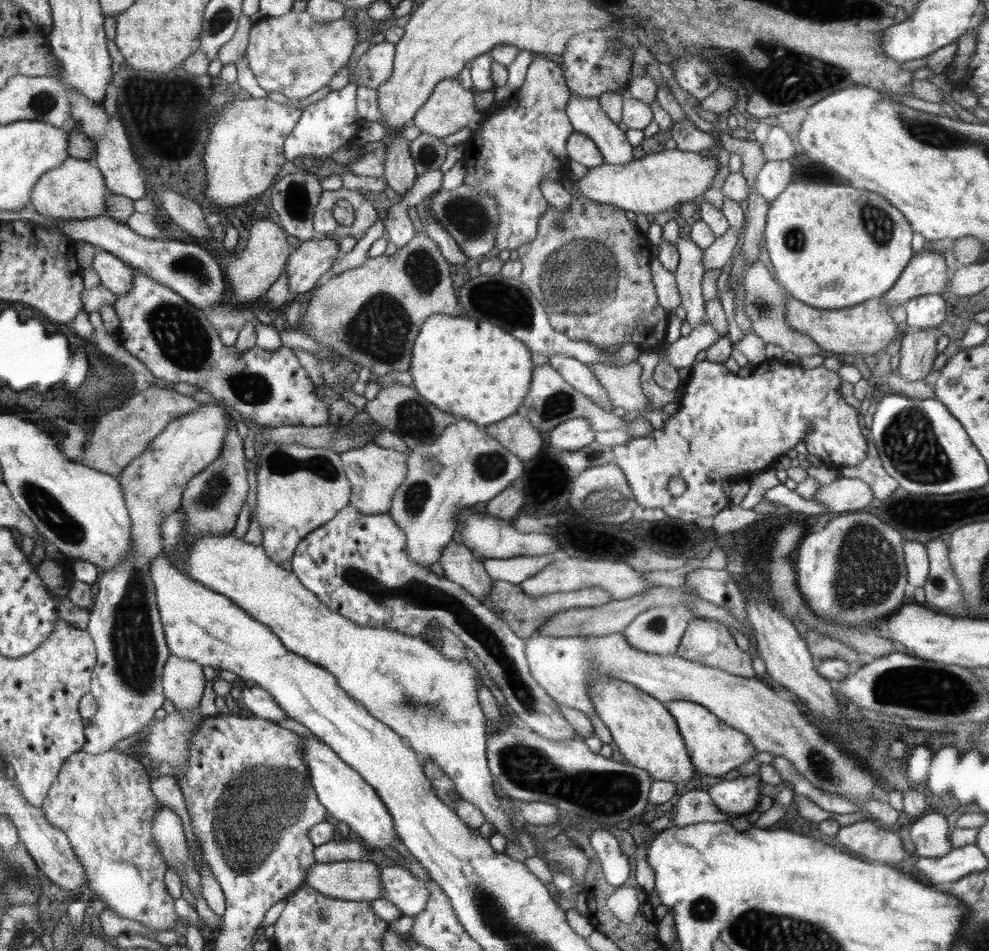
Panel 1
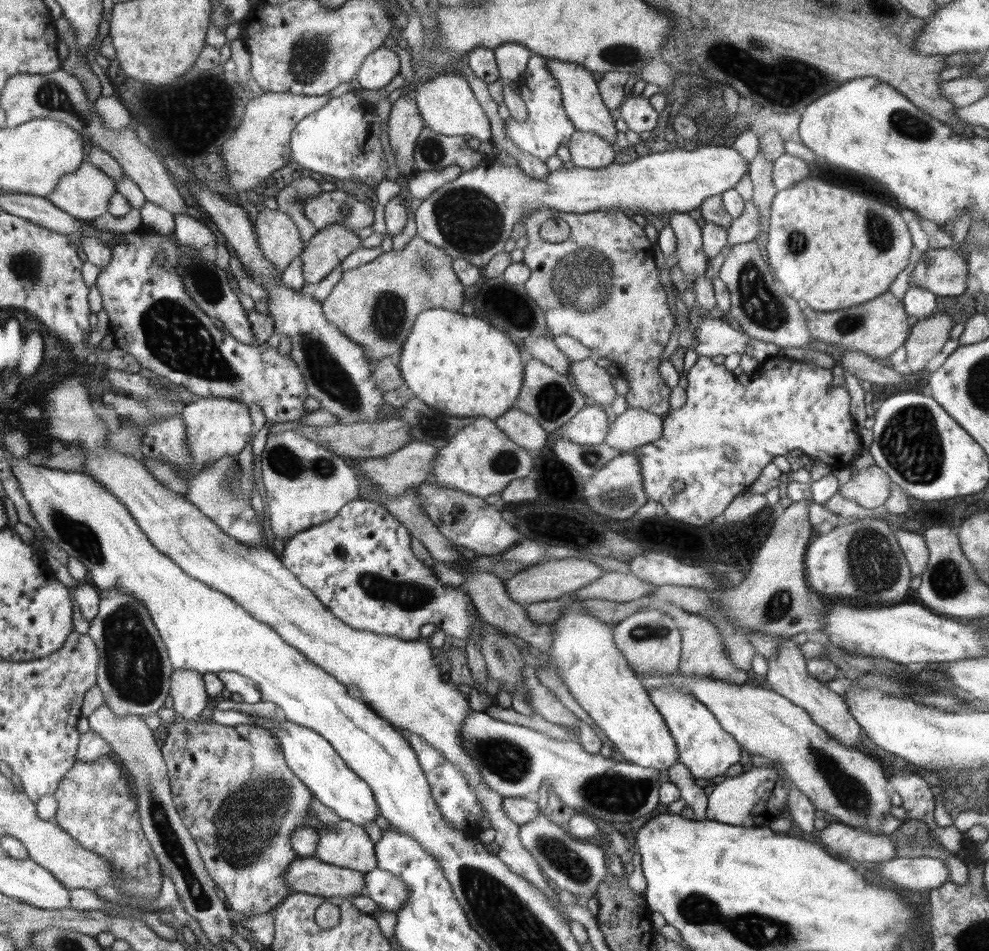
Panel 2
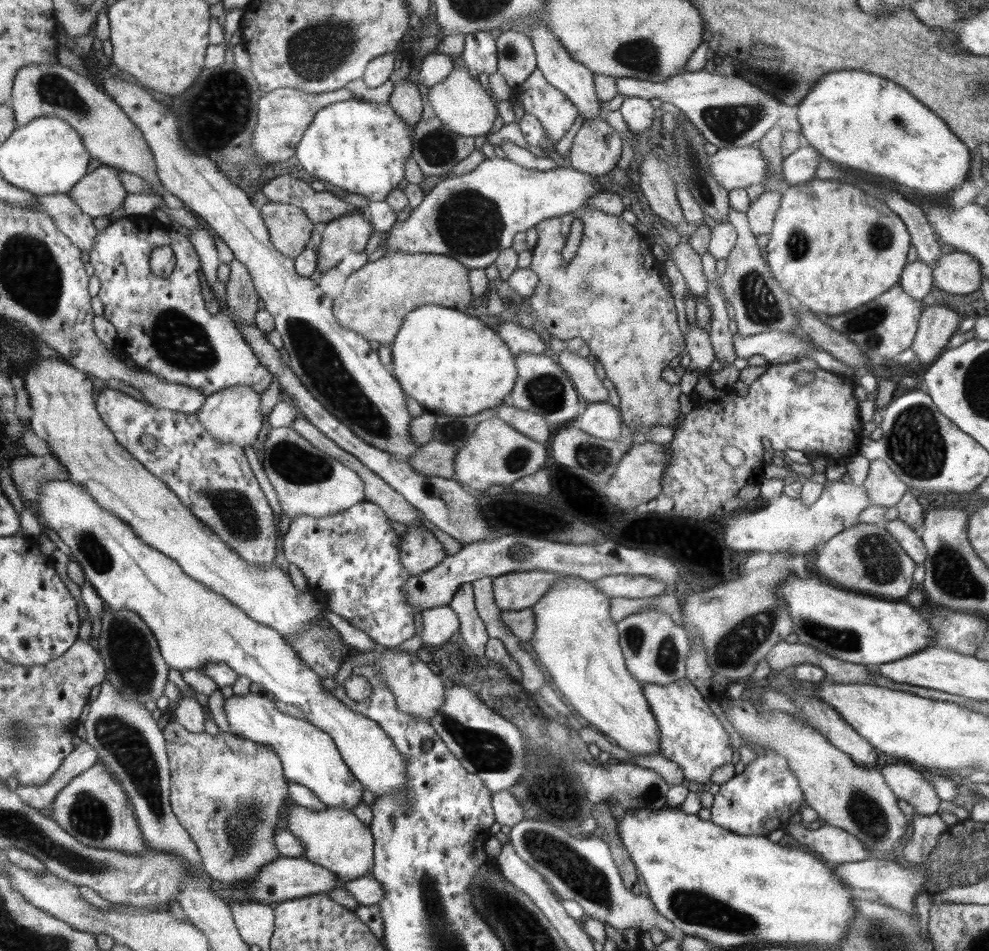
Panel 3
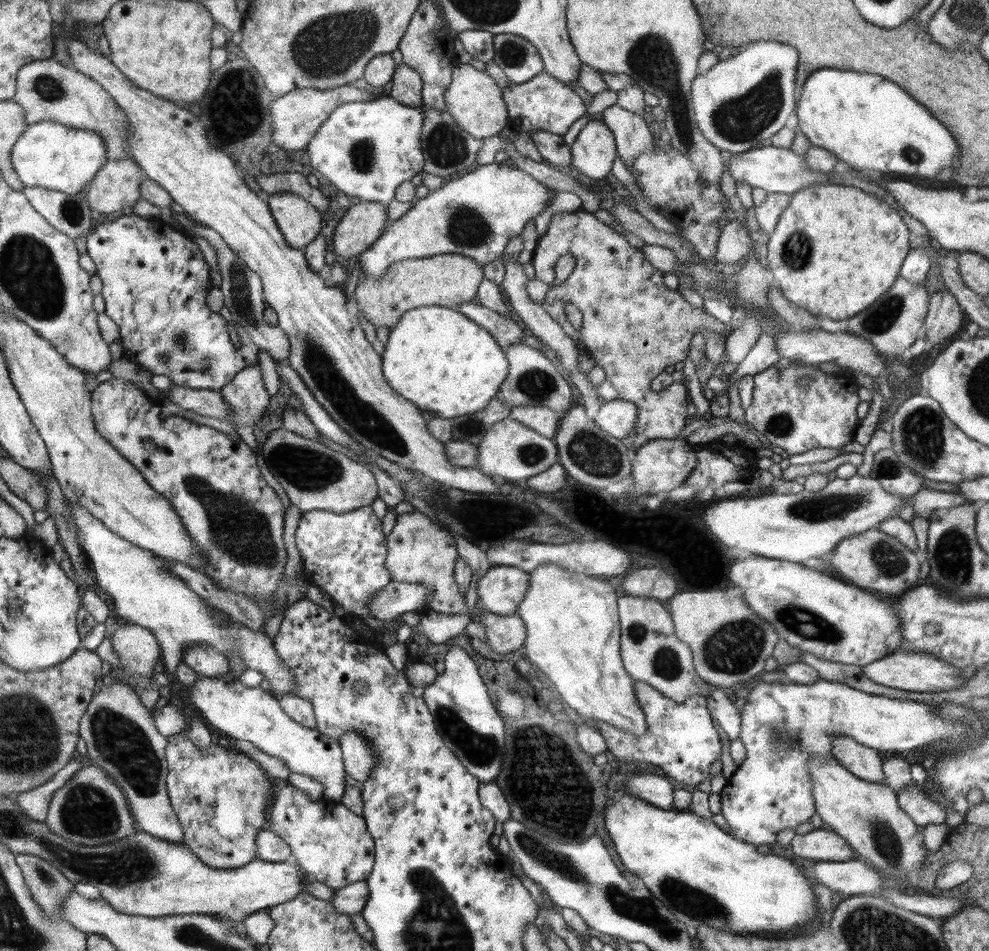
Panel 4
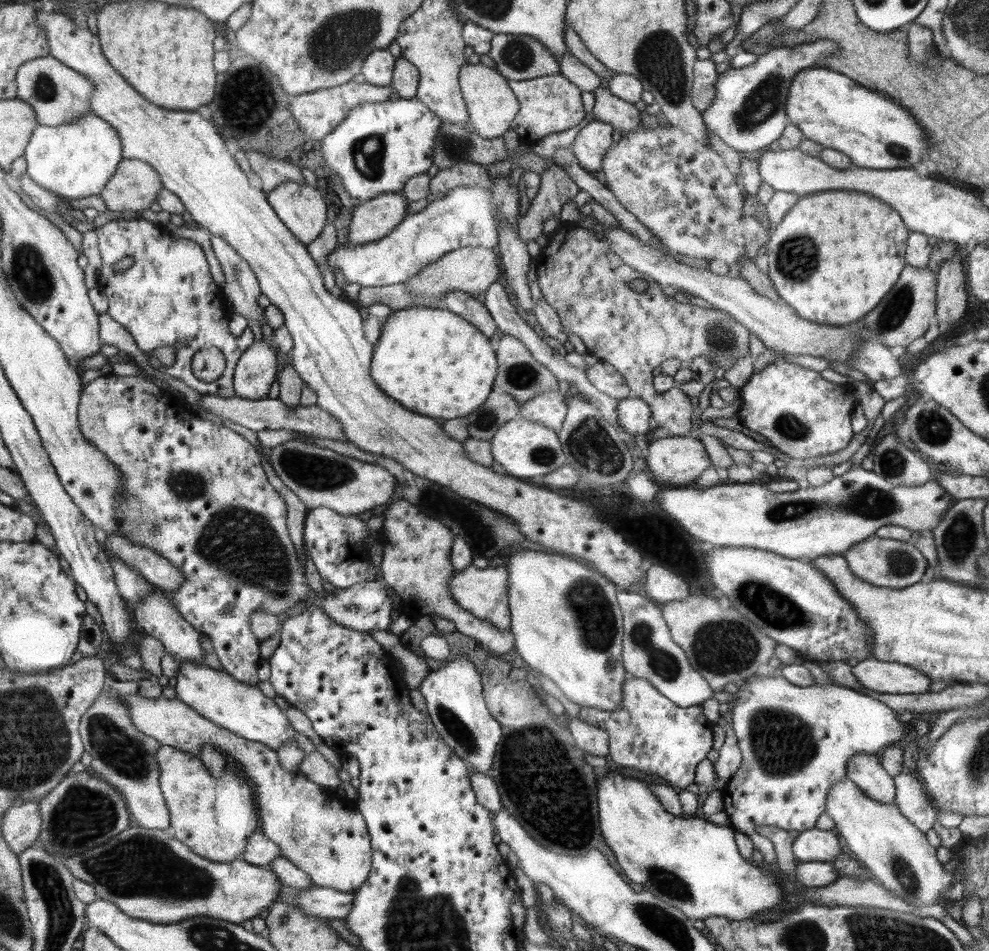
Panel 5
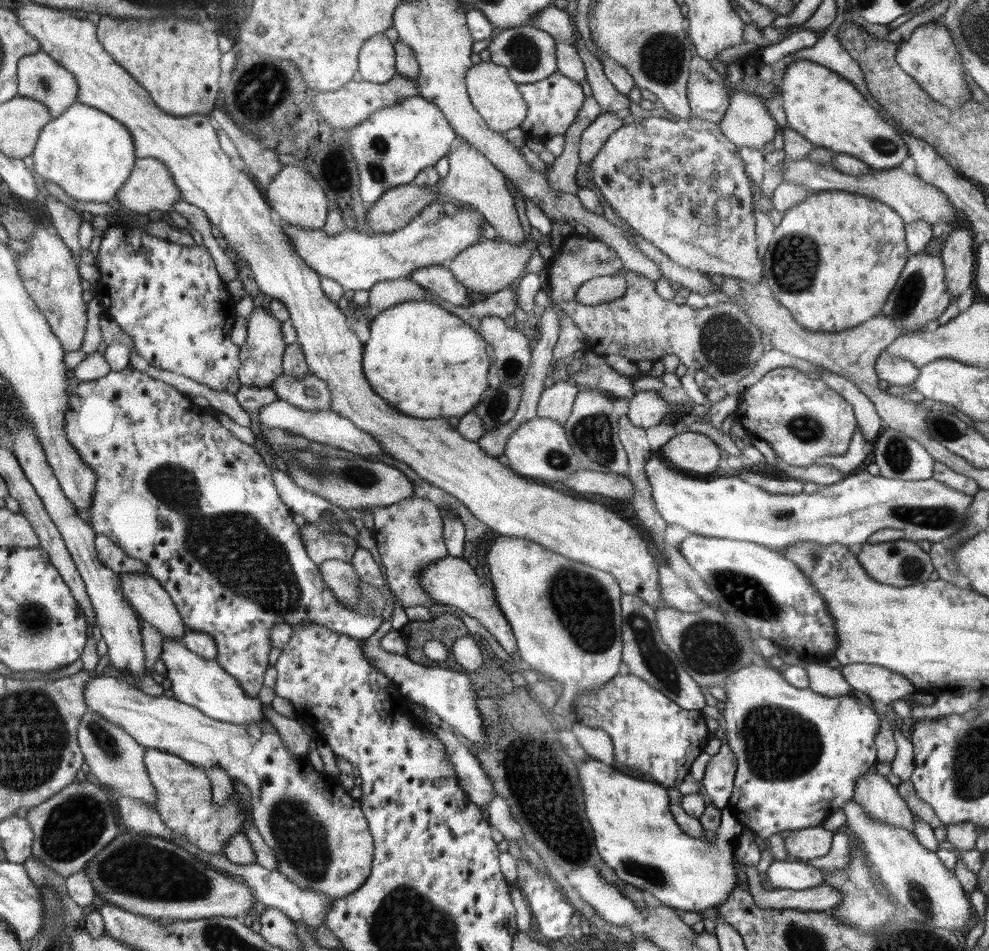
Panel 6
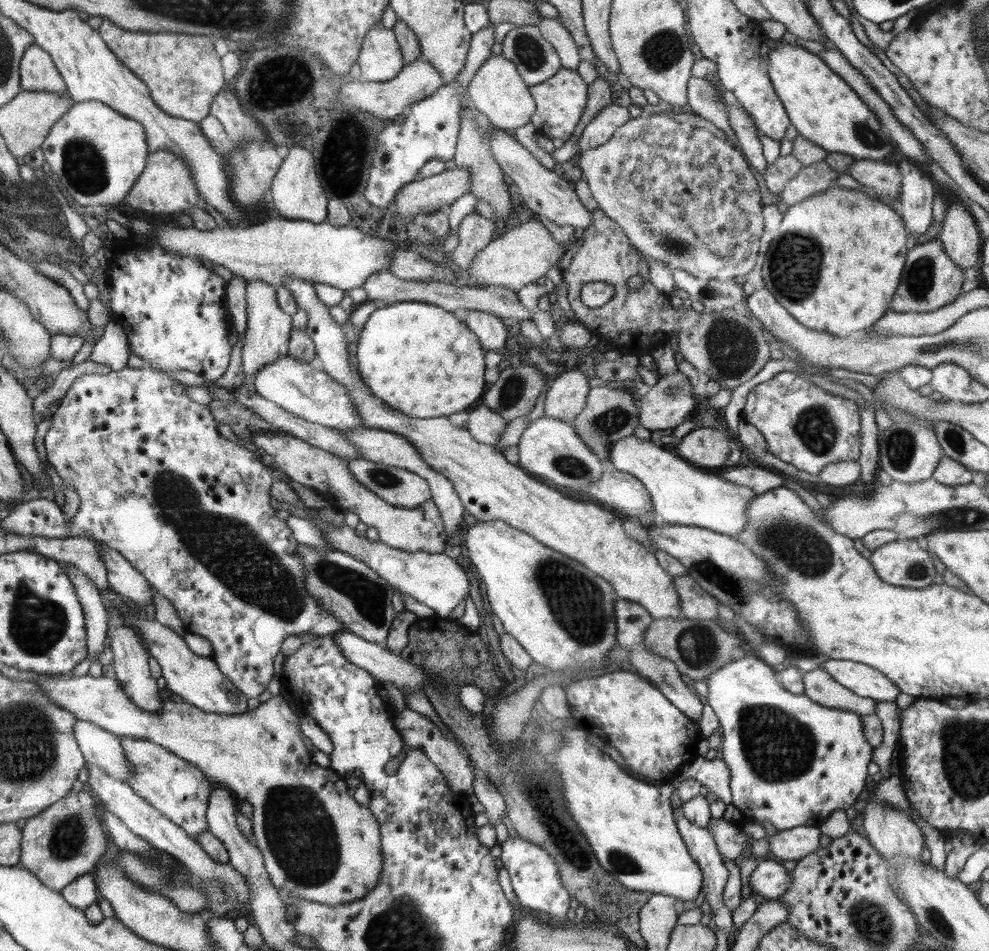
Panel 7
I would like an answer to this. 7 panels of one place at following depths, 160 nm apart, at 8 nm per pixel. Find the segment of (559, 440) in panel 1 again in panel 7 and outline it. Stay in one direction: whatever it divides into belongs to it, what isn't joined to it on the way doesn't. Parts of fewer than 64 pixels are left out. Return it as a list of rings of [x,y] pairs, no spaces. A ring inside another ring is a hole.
[[[680,371],[660,376],[653,388],[641,391],[637,398],[642,403],[640,425],[651,431],[675,428],[697,412],[692,384]]]

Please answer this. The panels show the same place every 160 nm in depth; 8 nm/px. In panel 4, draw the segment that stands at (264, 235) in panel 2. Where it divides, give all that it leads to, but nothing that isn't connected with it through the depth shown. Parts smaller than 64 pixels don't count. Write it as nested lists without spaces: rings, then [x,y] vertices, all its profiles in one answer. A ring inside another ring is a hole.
[[[274,193],[266,197],[272,216],[286,242],[303,251],[321,232],[322,214],[294,193]]]

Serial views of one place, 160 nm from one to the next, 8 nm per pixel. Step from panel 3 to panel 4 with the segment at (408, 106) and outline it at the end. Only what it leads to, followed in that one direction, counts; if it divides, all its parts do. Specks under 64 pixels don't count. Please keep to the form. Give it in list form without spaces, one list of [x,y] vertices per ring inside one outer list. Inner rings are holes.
[[[400,64],[395,68],[392,80],[390,96],[405,105],[411,107],[422,106],[421,88],[423,85],[421,76],[407,64]]]

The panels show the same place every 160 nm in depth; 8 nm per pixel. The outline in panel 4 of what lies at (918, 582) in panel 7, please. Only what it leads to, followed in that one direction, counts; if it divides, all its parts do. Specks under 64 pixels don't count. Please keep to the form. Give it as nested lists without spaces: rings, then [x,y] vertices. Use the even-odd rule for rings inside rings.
[[[870,529],[862,534],[845,538],[833,550],[832,566],[841,580],[862,588],[872,588],[882,594],[900,594],[916,587],[920,572],[920,561],[905,544],[880,530]]]

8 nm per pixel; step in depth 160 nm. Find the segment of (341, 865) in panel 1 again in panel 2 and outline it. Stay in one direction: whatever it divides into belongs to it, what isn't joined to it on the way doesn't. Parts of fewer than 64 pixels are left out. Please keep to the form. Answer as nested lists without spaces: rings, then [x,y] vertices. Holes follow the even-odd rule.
[[[314,856],[293,860],[284,872],[290,892],[306,892],[318,896],[350,897],[366,888],[366,874],[334,864],[325,864]]]

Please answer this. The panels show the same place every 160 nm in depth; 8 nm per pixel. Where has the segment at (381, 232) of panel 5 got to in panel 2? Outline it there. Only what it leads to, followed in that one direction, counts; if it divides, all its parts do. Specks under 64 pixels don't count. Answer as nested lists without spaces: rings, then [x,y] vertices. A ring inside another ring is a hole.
[[[345,224],[325,226],[305,245],[301,257],[306,284],[322,282],[349,254],[361,247],[357,233]]]

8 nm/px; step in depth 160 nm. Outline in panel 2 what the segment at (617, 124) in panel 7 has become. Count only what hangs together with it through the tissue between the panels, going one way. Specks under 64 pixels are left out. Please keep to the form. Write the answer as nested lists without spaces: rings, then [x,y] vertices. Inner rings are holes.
[[[576,130],[569,142],[571,161],[575,167],[598,169],[613,162],[616,152],[613,146],[594,132]]]

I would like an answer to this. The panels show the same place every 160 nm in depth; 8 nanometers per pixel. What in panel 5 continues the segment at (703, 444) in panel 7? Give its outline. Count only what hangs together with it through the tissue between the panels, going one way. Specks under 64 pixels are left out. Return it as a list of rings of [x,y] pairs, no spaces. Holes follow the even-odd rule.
[[[669,436],[666,438],[649,438],[646,473],[656,486],[680,487],[688,486],[700,477],[704,470],[713,467],[700,439],[688,436]]]

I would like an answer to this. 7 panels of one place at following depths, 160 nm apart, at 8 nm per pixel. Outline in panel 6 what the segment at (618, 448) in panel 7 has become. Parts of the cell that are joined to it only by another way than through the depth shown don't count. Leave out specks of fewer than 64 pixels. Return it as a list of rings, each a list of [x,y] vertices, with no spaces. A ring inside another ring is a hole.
[[[651,452],[647,458],[646,475],[655,505],[667,523],[665,553],[669,560],[665,563],[676,575],[684,577],[692,591],[711,607],[718,607],[716,596],[679,550],[681,542],[691,533],[708,538],[753,542],[778,552],[802,541],[840,543],[847,547],[864,545],[874,532],[887,528],[904,531],[904,539],[917,544],[922,540],[945,542],[961,527],[973,503],[973,496],[933,478],[891,479],[861,471],[852,476],[845,475],[834,484],[820,484],[812,494],[770,494],[740,477],[688,476],[670,468],[659,452]]]

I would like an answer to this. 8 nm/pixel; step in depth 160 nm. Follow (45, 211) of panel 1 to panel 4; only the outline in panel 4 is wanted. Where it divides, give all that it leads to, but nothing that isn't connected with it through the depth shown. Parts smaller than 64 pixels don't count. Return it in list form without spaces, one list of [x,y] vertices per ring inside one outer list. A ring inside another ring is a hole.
[[[108,159],[88,185],[88,204],[95,216],[104,217],[127,206],[134,206],[141,198],[140,187],[144,179],[141,166],[132,159]]]

